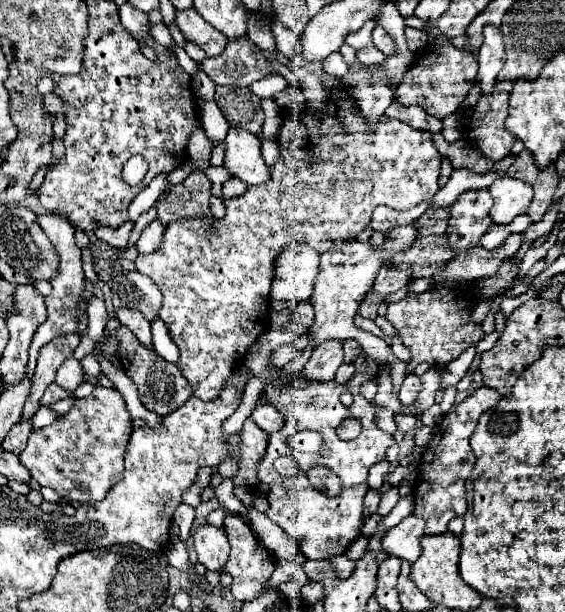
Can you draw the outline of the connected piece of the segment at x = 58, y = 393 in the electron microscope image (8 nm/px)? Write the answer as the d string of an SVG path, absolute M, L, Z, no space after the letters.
M50 384L50 386L48 386L48 390L46 390L46 392L44 392L44 396L42 396L42 404L52 404L52 402L58 402L58 400L68 398L68 396L70 396L70 392L68 392L68 390L60 388L58 384Z

